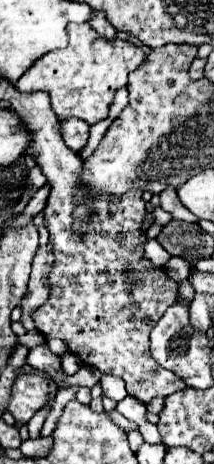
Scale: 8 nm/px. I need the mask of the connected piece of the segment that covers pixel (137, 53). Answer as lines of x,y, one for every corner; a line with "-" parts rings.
70,24
68,34
70,44
64,50
52,50
34,62
16,86
20,92
48,92
52,98
52,110
60,120
80,118
92,126
108,118
116,90
128,84
128,74
146,62
146,54
132,42
120,38
104,40
90,24

